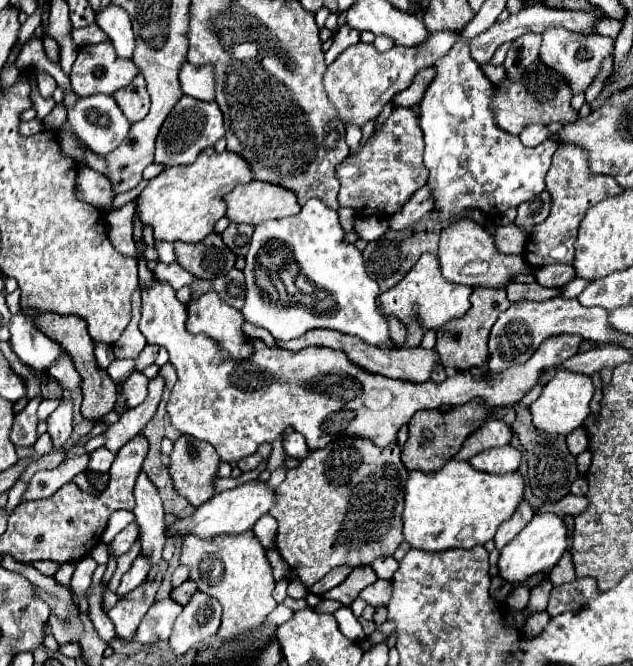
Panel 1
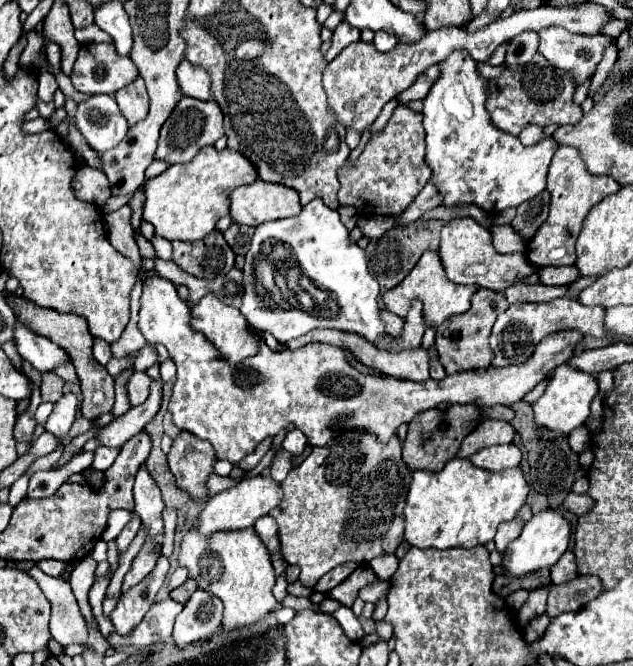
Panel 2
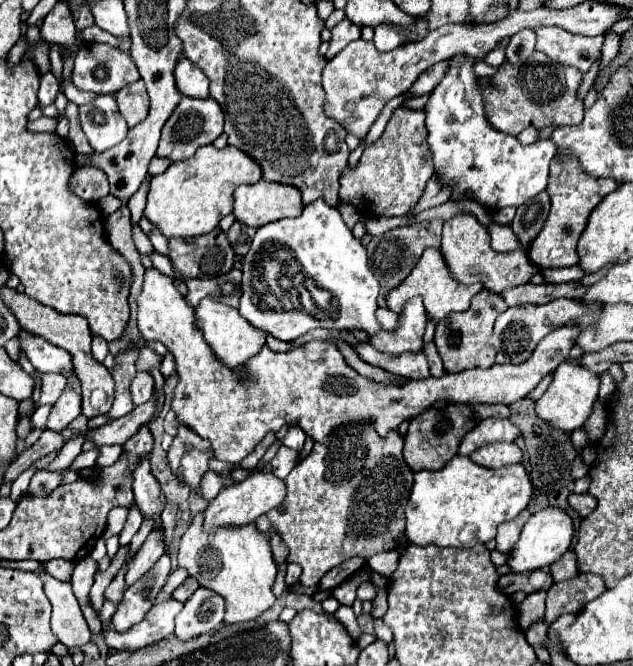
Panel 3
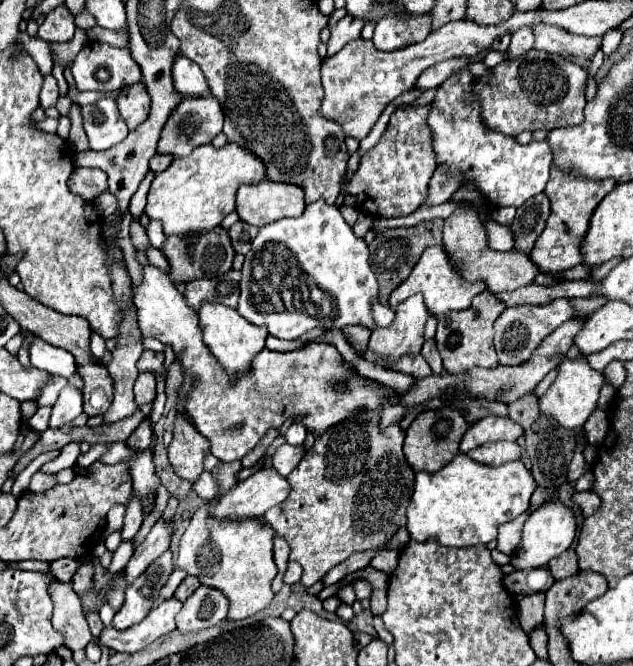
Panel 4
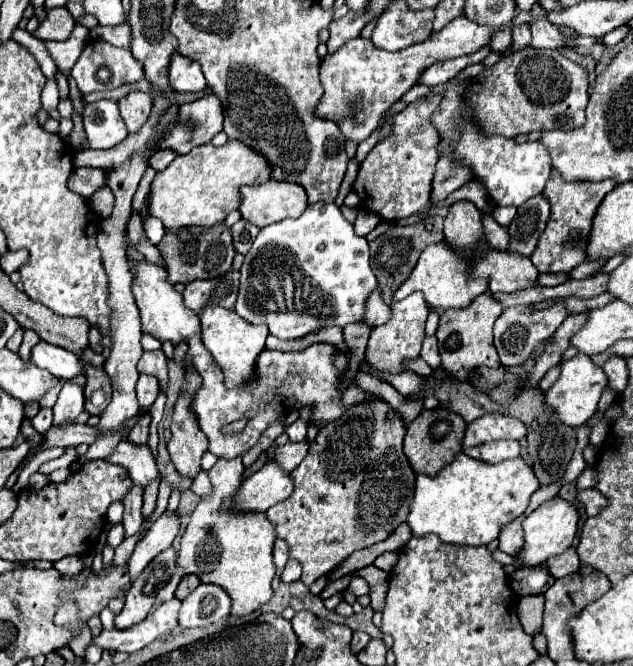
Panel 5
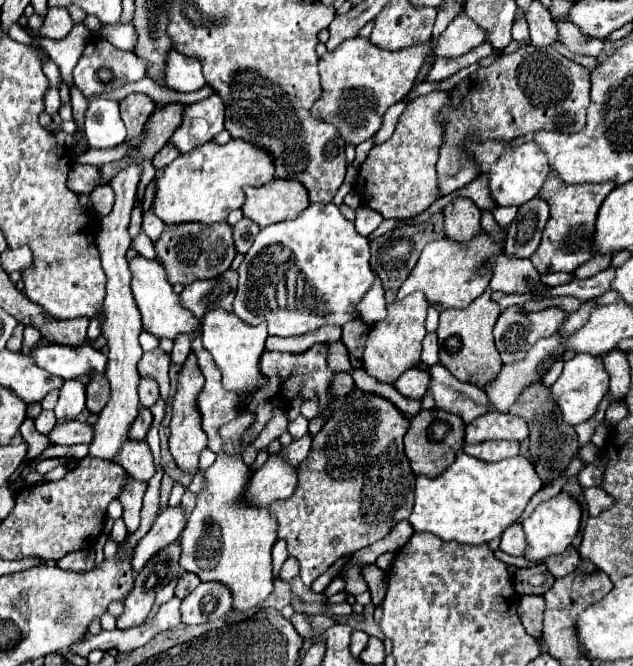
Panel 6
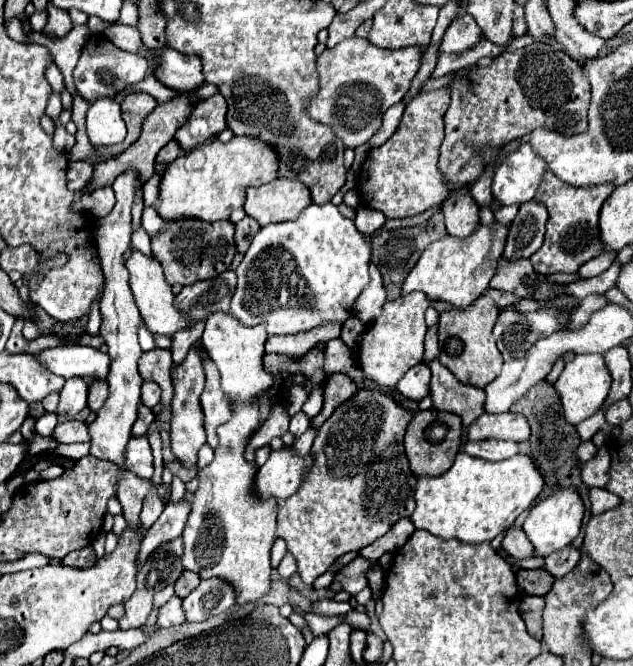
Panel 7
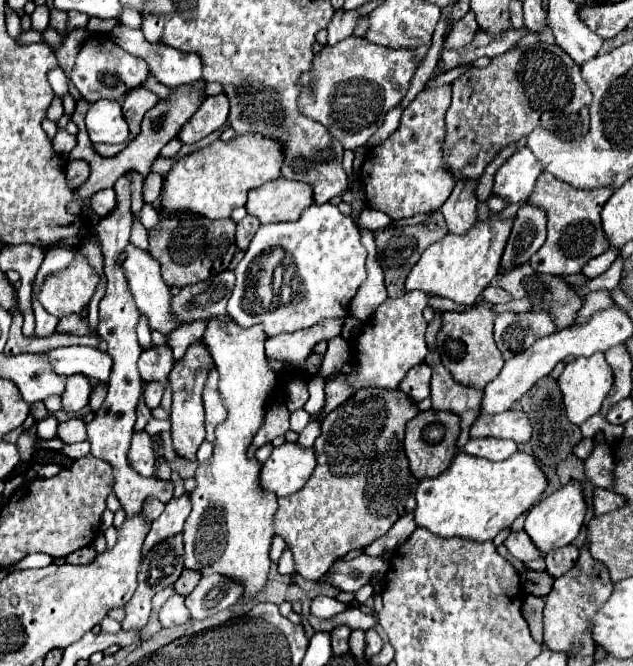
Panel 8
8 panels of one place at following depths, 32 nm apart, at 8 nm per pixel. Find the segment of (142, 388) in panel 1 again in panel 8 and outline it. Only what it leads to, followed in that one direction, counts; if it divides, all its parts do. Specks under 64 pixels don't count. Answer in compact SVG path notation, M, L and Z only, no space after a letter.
M148 382L148 384L146 384L146 390L144 390L146 406L148 406L148 408L156 408L156 406L160 406L162 394L164 394L164 384L160 384L160 382L156 382L156 384Z

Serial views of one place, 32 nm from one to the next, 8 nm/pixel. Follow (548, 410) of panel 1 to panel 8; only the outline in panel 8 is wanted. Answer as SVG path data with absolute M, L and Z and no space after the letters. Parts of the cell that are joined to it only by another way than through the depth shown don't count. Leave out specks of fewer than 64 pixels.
M596 352L588 358L580 356L574 358L572 362L566 364L564 372L558 378L560 390L564 394L564 406L566 406L566 416L572 424L582 424L586 422L590 416L600 412L600 406L604 402L604 398L608 396L612 384L614 384L614 370L610 368L610 364L604 358L604 352Z

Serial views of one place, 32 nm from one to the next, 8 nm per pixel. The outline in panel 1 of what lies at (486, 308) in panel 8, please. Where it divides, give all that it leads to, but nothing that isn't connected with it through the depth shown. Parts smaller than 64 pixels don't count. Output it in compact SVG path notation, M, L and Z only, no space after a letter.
M474 288L472 296L470 296L470 310L460 316L460 318L454 318L450 320L448 324L444 324L442 328L436 330L436 352L440 356L440 362L444 362L444 368L446 368L446 374L454 374L454 372L462 372L462 370L468 370L468 368L480 368L488 362L488 334L490 334L490 328L492 324L496 322L498 314L504 312L510 302L506 298L506 292L500 288L500 290L494 290L494 288Z

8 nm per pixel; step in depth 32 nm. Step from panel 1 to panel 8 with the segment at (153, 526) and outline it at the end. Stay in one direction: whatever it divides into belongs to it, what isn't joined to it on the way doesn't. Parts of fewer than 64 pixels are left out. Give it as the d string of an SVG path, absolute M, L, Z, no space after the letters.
M144 430L134 432L130 452L128 452L128 460L136 468L138 474L142 474L142 476L154 474L156 458L154 458L154 448L152 448L152 440L150 440L148 432L144 432Z

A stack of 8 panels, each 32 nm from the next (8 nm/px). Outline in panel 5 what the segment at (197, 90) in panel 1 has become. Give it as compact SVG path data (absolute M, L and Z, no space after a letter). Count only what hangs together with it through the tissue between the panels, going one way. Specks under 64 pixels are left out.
M178 52L170 58L168 82L176 92L200 92L206 88L200 64L186 56L180 56Z

